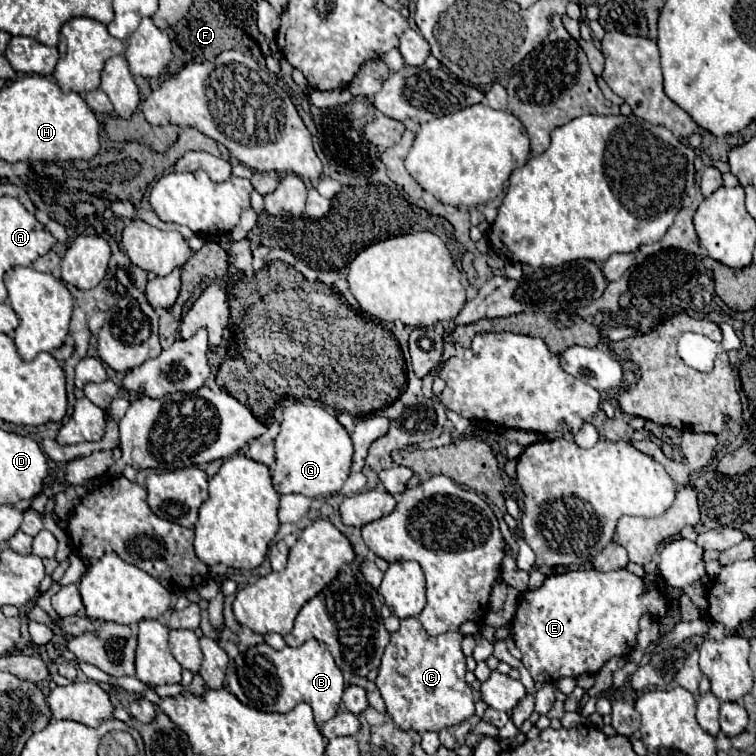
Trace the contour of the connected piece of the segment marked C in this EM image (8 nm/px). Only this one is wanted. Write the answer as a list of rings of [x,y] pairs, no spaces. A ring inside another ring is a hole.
[[[416,617],[400,621],[400,629],[392,633],[390,643],[378,667],[376,685],[386,703],[386,713],[402,731],[440,731],[458,725],[474,715],[472,689],[464,681],[466,661],[460,649],[460,633],[442,633],[430,637]]]

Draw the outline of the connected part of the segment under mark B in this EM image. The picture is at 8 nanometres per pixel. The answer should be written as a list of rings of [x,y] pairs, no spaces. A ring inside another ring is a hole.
[[[310,639],[300,647],[286,647],[282,651],[276,651],[266,643],[248,647],[246,653],[234,659],[234,671],[230,673],[226,687],[242,703],[270,713],[288,713],[304,701],[312,707],[314,721],[322,725],[338,713],[344,681],[342,671],[336,667],[328,647],[316,639]]]

